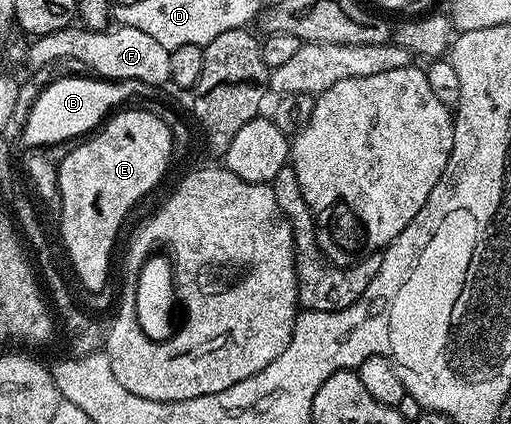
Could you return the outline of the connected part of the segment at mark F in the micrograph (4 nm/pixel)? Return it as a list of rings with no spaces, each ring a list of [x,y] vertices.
[[[120,24],[119,29],[88,29],[86,27],[68,27],[61,31],[36,37],[27,49],[27,61],[31,65],[47,65],[50,61],[63,61],[72,57],[83,65],[88,65],[96,78],[109,81],[144,80],[145,83],[166,86],[171,79],[169,59],[171,54],[157,39],[137,31],[137,27]]]

